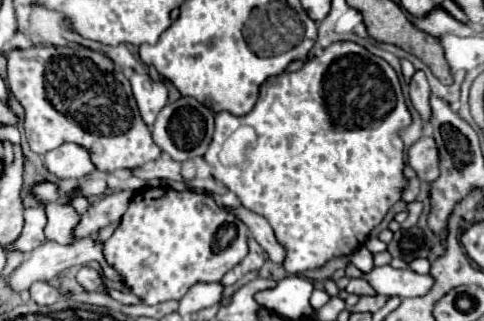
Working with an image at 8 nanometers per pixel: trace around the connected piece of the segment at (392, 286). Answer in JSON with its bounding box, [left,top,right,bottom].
[346,264,432,296]

